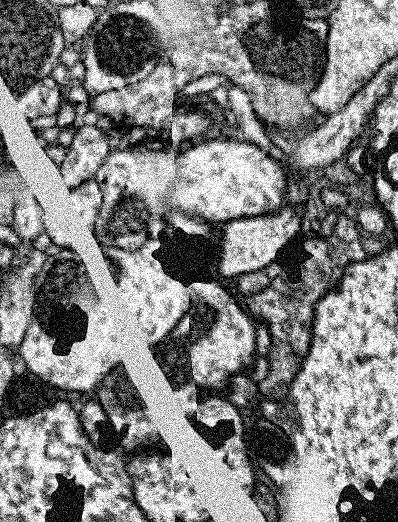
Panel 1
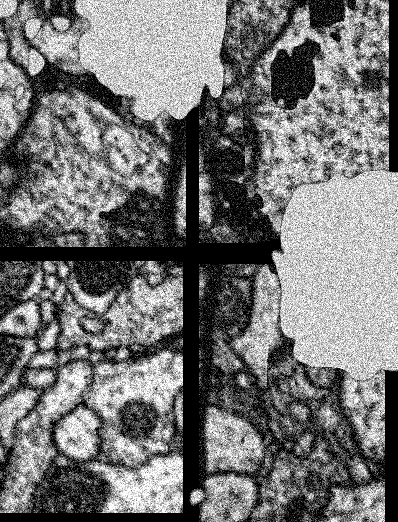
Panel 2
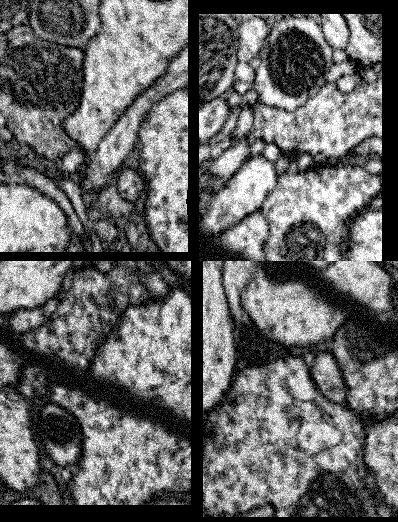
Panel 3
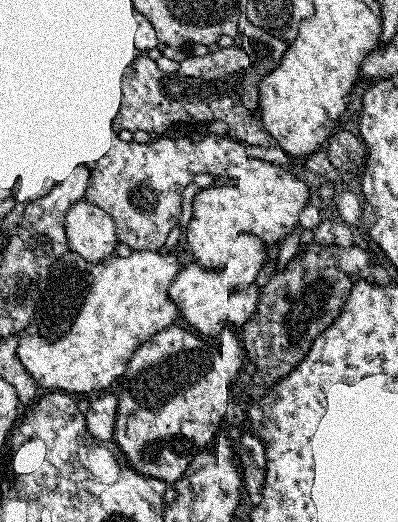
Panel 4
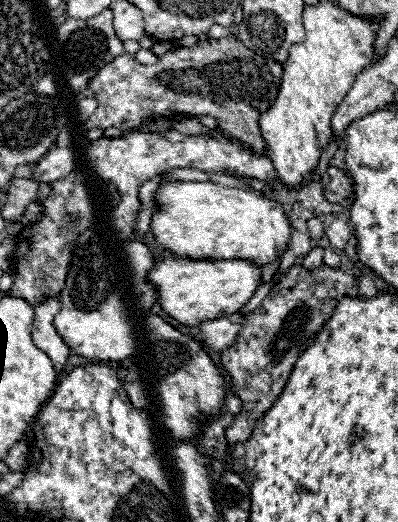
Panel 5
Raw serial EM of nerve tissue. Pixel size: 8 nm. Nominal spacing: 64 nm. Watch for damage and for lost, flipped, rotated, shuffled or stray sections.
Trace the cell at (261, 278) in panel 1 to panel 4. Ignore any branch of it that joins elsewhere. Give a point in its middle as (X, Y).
(238, 307)

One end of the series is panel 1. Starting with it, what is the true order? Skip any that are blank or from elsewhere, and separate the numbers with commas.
1, 3, 2, 5, 4

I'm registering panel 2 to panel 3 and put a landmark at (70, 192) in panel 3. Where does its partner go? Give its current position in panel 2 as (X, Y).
(252, 405)

